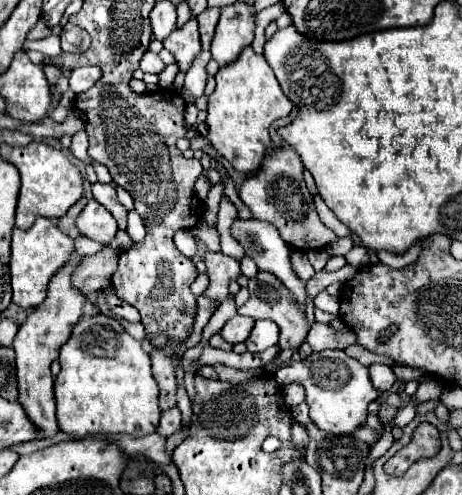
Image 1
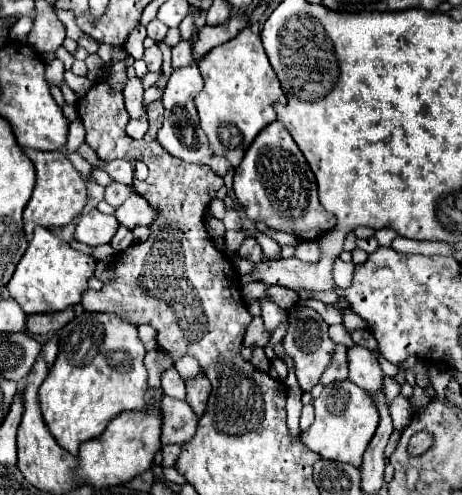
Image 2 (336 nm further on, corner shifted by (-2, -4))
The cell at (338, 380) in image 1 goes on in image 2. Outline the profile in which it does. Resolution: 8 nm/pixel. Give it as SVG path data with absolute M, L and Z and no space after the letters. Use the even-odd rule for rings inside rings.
M341 381L327 385L321 397L313 401L313 405L315 405L315 421L307 431L301 433L301 441L307 445L307 449L319 453L323 459L349 463L359 469L363 453L375 434L379 421L379 413L371 397L367 397L367 393L363 393L363 389L359 389L355 383Z

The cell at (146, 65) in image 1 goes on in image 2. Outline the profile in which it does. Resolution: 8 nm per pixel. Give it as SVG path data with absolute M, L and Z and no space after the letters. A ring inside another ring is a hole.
M157 45L145 49L145 63L147 63L147 69L149 71L159 71L161 69L161 63L163 63L163 55L161 55L161 49Z

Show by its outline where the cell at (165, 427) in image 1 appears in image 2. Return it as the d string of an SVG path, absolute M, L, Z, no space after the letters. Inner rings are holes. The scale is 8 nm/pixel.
M163 445L161 453L163 453L163 467L173 467L177 457L179 457L179 445Z

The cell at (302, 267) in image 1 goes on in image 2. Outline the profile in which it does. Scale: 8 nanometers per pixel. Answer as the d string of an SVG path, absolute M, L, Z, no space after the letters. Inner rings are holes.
M337 345L333 363L329 365L329 369L321 377L321 383L323 385L329 385L329 383L335 383L335 381L345 381L347 379L347 353L345 351L347 349L343 345Z

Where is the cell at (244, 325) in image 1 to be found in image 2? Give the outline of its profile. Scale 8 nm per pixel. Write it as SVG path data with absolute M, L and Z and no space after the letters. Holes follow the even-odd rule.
M253 317L253 321L247 327L243 345L247 345L247 347L265 347L269 343L269 339L271 339L271 335L265 333L263 319L261 317Z

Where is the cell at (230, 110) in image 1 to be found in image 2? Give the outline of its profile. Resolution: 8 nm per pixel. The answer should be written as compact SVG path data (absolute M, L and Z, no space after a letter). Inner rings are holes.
M245 27L233 41L211 49L197 67L205 81L203 91L195 97L201 129L209 137L211 151L225 155L231 165L237 167L257 133L275 121L273 103L287 103L285 93L271 69L261 37L253 35L249 27Z

